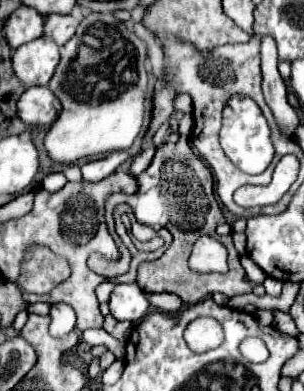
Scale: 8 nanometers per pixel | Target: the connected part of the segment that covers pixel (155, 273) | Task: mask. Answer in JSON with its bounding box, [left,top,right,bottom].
[128,136,252,304]

